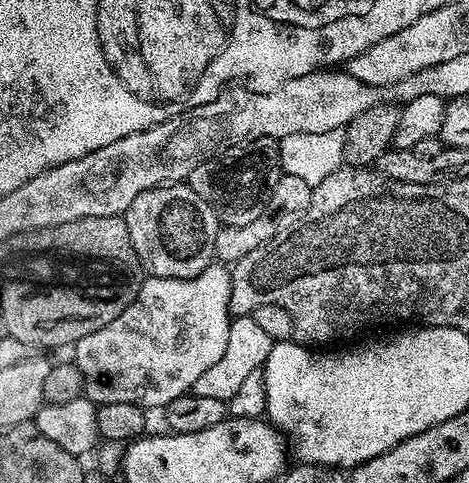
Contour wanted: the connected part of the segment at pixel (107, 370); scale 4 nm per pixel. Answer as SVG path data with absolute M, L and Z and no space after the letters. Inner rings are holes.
M222 263L210 265L200 275L188 279L147 276L138 298L120 315L116 315L112 323L100 327L100 331L87 337L84 342L95 371L102 376L107 398L120 403L136 403L153 411L157 405L165 407L177 397L189 394L196 379L200 379L200 375L204 375L212 363L217 363L220 355L224 355L224 347L228 347L233 283L231 270Z

